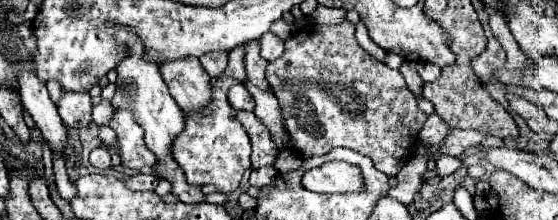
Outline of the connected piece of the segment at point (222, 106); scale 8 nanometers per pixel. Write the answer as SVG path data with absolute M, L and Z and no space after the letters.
M238 45L228 53L228 67L224 71L224 77L212 79L212 105L204 109L204 113L194 113L192 117L186 117L186 129L180 133L180 137L174 141L174 159L182 167L188 183L192 185L216 185L222 193L230 193L238 189L244 171L250 167L250 139L244 127L236 121L236 111L228 103L228 89L236 83L246 81L244 71L244 45Z

